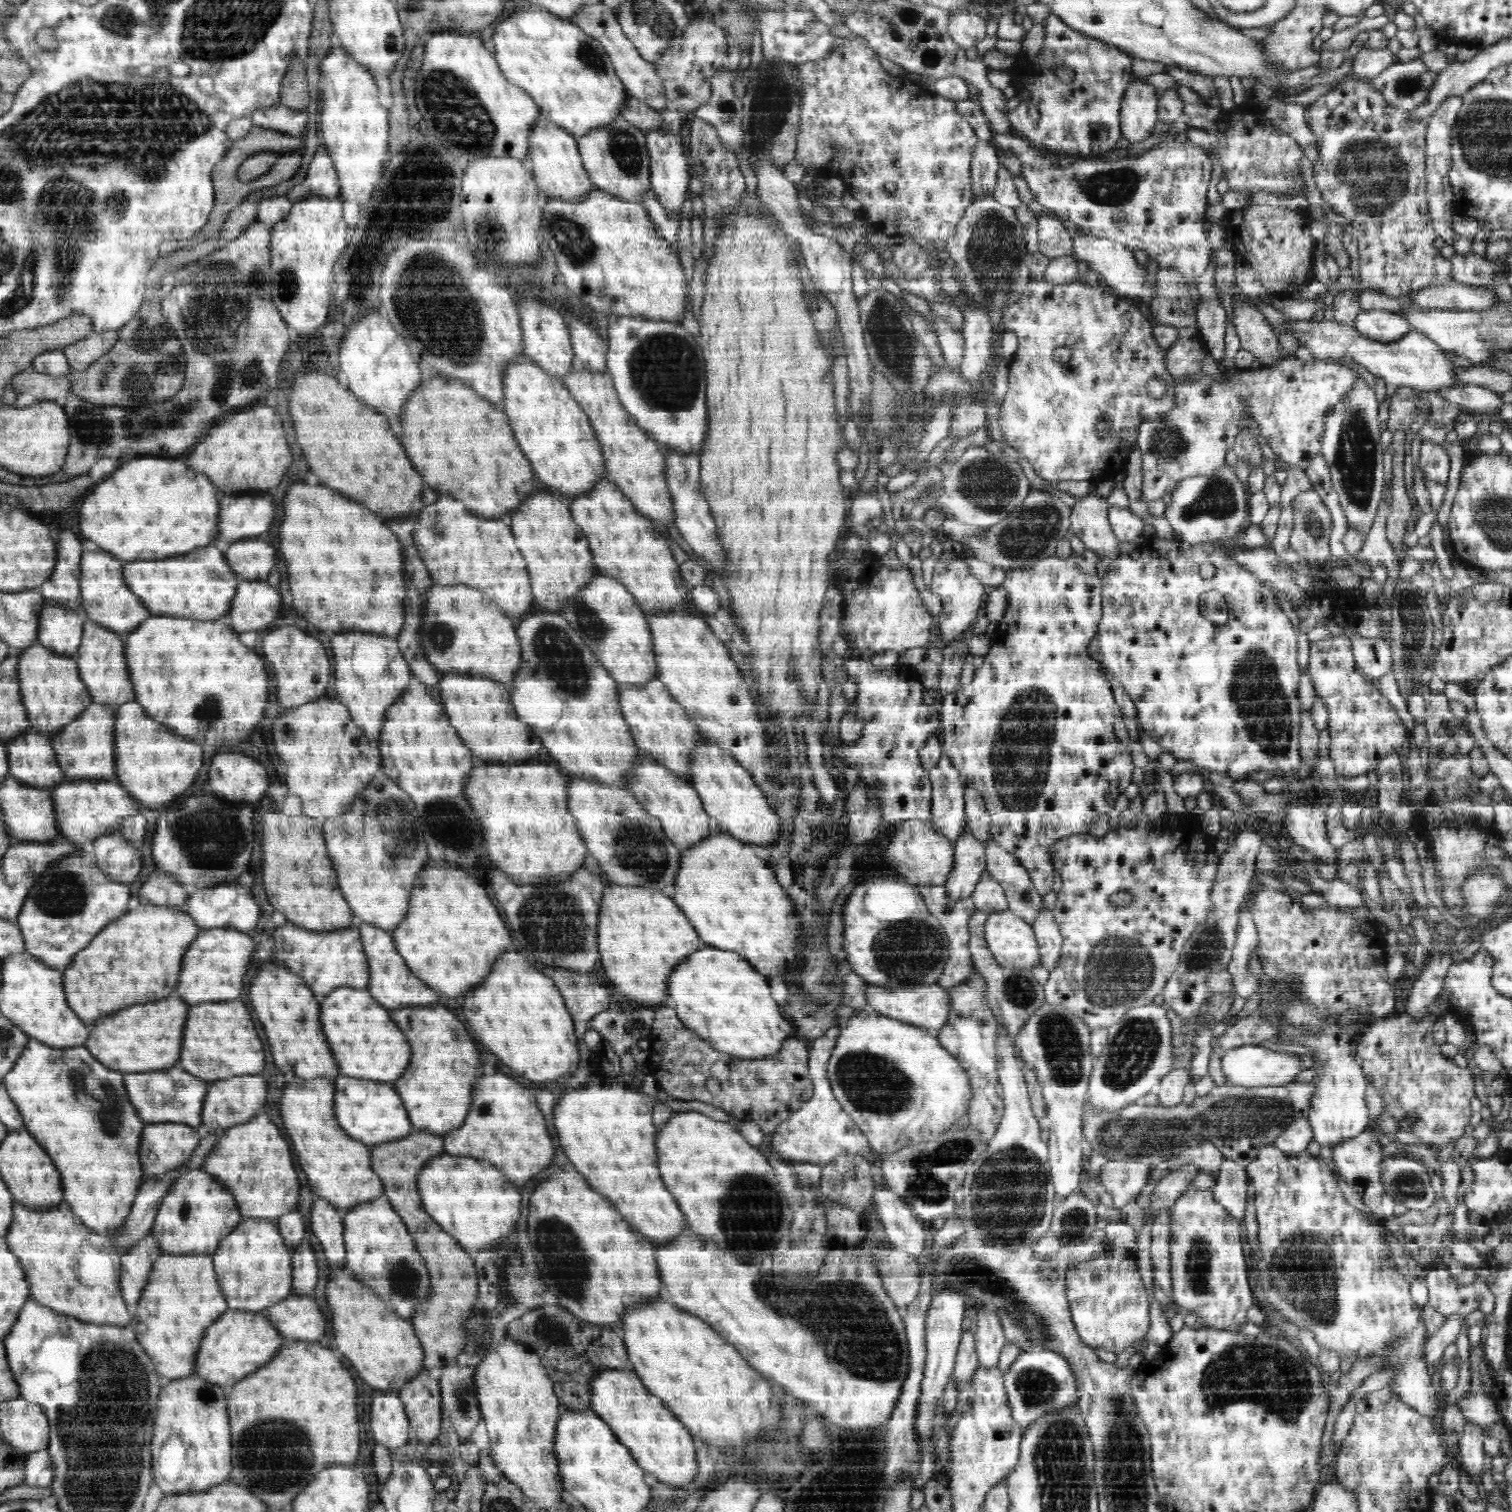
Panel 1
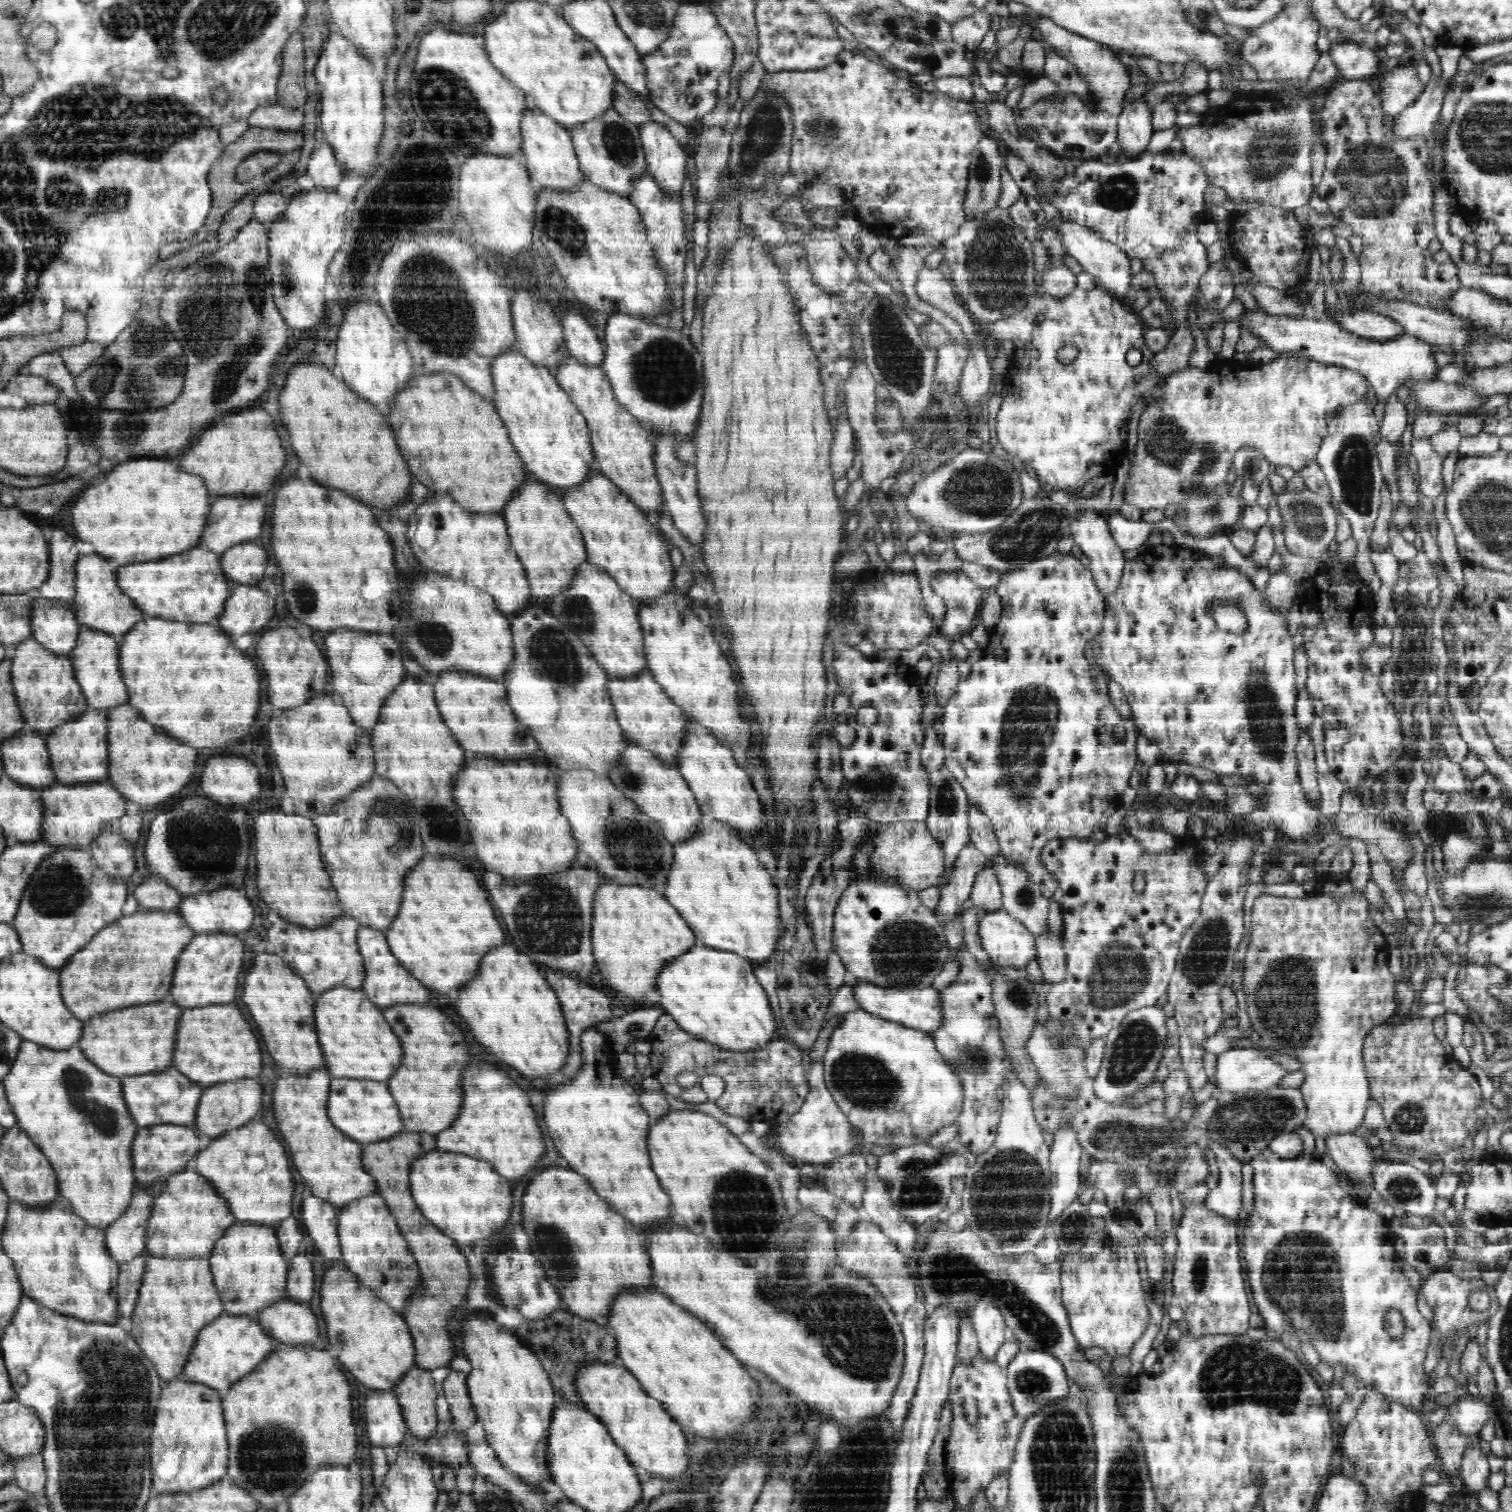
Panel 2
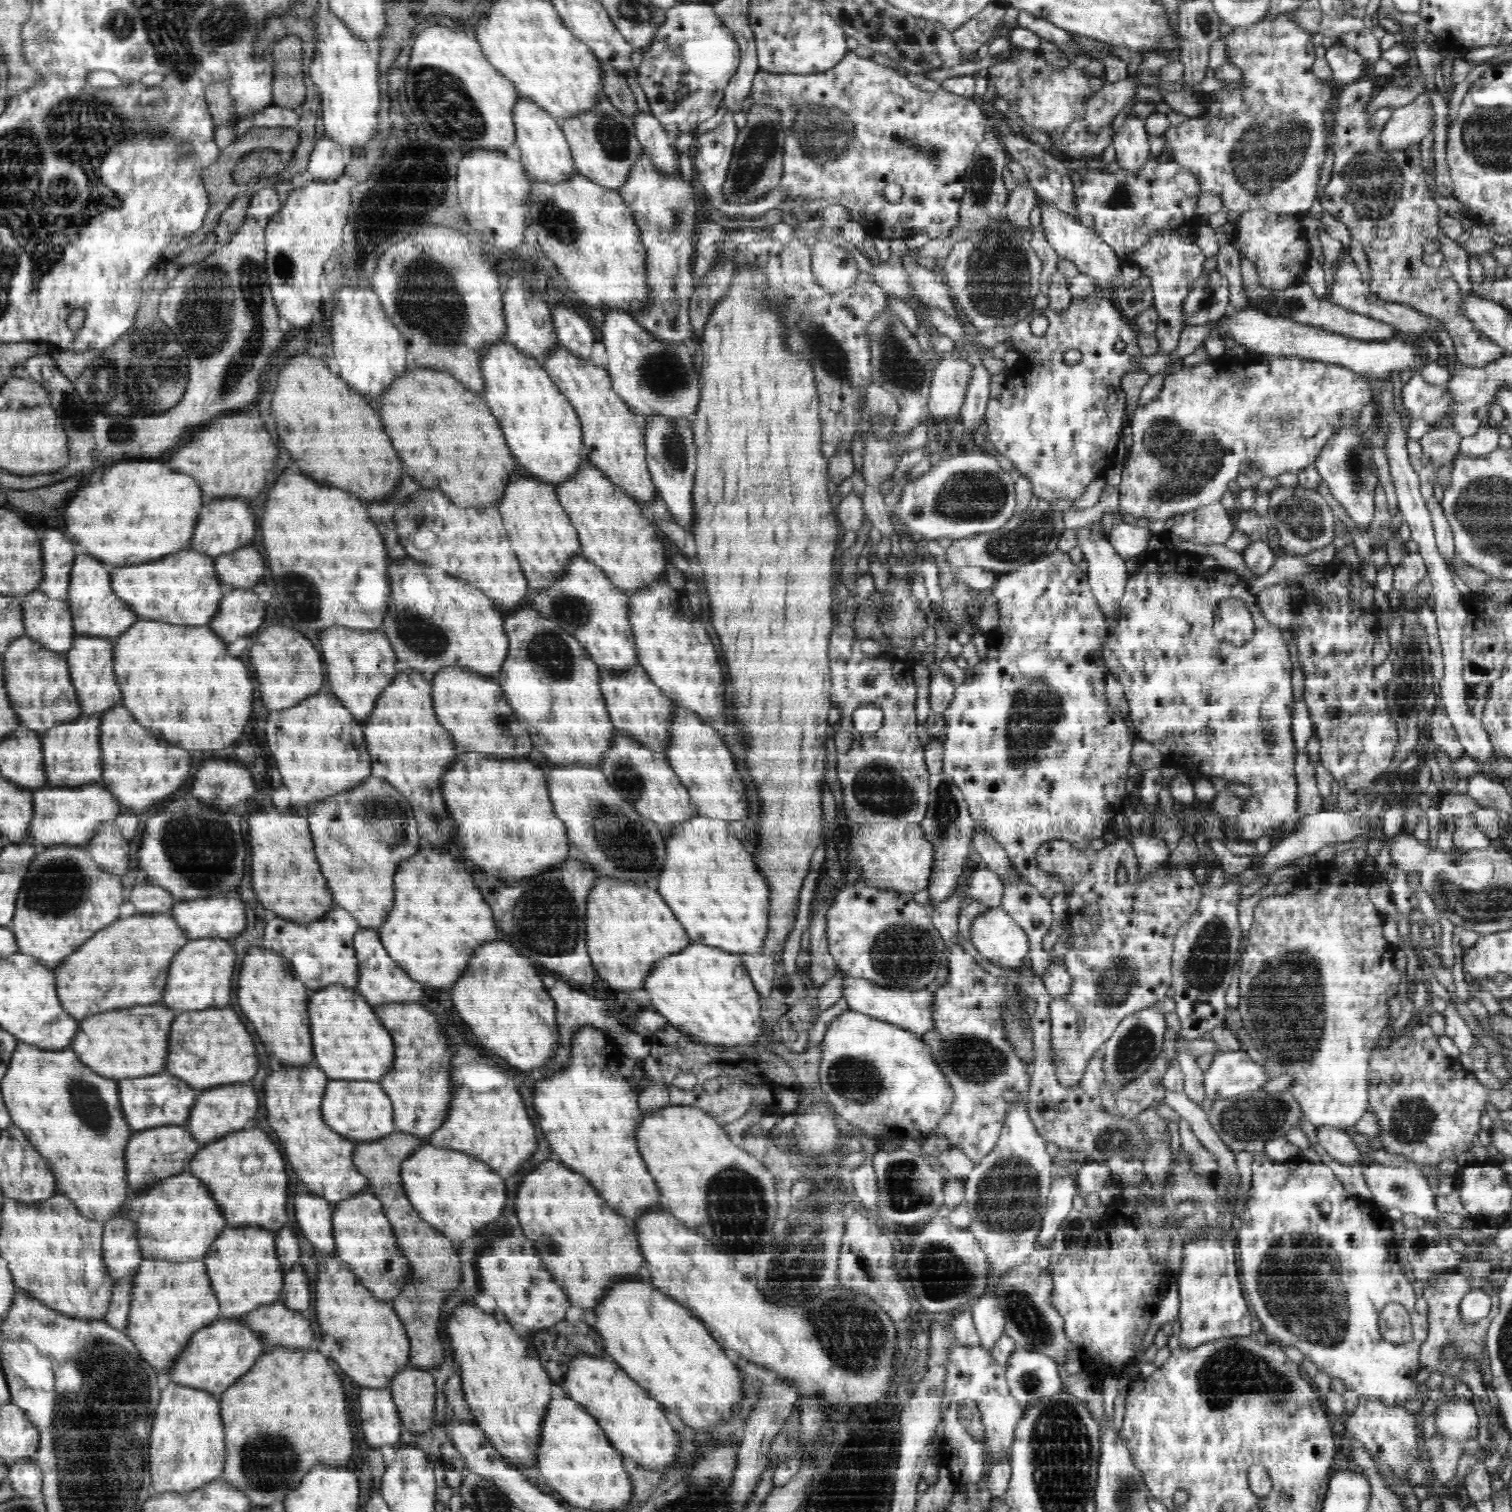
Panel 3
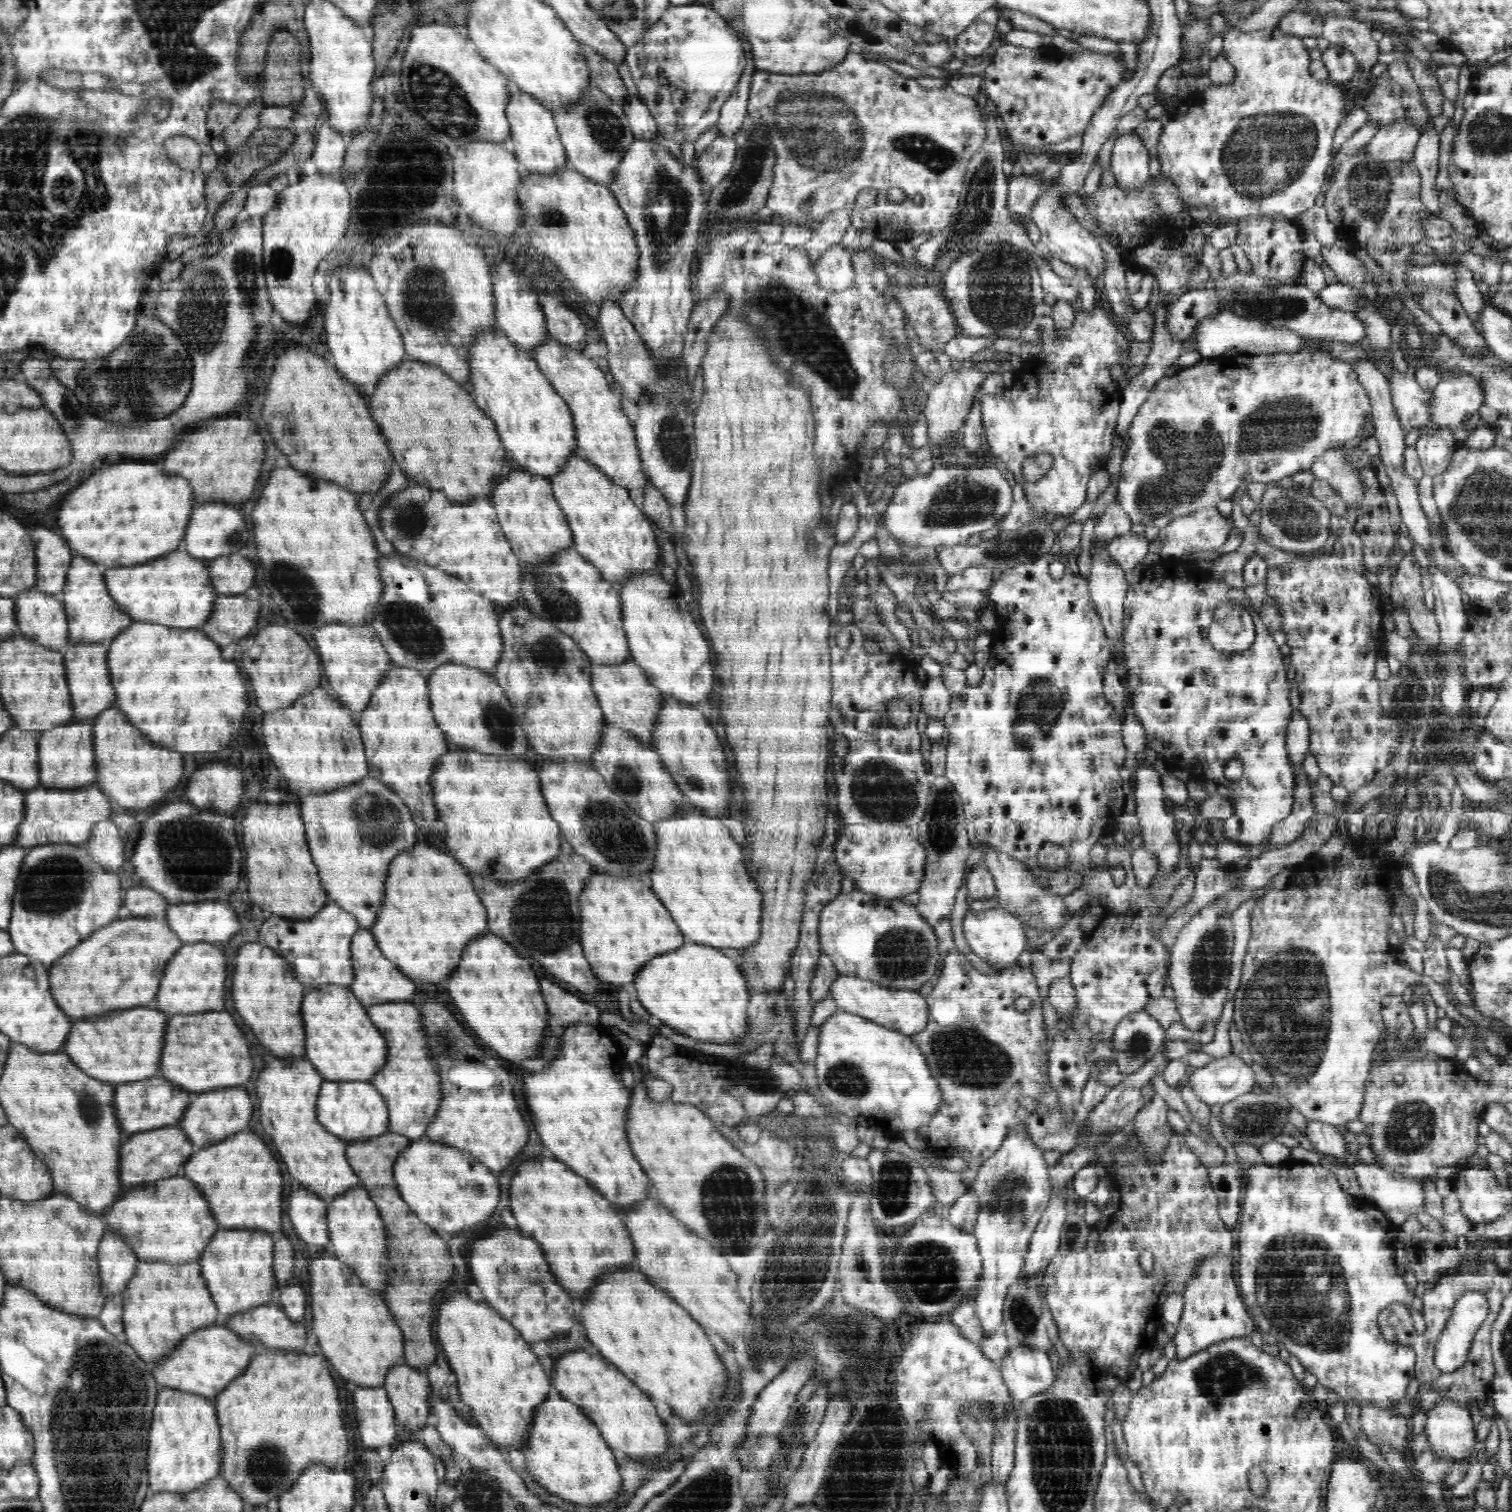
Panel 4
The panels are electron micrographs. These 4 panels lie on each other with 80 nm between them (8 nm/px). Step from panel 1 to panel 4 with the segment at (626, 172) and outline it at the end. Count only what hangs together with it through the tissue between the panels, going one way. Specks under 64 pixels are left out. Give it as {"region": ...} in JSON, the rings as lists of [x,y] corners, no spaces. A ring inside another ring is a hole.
{"region":[[[590,84],[590,90],[578,106],[568,110],[551,110],[551,113],[568,156],[568,165],[594,182],[606,186],[614,184],[614,172],[635,139],[623,107],[612,101],[598,86]]]}

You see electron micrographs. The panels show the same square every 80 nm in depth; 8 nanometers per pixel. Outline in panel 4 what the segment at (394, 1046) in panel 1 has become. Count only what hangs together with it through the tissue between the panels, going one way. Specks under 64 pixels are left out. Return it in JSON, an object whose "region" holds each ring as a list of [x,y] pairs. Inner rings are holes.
{"region":[[[324,985],[316,987],[305,993],[302,1001],[302,1012],[304,1012],[305,1026],[305,1054],[304,1058],[308,1059],[314,1068],[325,1077],[326,1081],[369,1081],[374,1078],[374,1074],[380,1070],[386,1058],[388,1044],[380,1036],[384,1034],[378,1028],[374,1028],[370,1016],[366,1016],[368,1011],[366,1007],[354,996],[354,993],[346,985]]]}

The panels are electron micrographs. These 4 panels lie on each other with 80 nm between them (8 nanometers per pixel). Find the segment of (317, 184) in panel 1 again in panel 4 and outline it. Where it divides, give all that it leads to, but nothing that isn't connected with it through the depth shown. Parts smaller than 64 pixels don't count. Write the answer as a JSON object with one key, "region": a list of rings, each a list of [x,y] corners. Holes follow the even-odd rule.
{"region":[[[324,123],[318,130],[315,142],[316,150],[311,156],[317,166],[317,172],[339,175],[350,141],[350,134],[335,134],[334,130],[331,130],[331,126]]]}

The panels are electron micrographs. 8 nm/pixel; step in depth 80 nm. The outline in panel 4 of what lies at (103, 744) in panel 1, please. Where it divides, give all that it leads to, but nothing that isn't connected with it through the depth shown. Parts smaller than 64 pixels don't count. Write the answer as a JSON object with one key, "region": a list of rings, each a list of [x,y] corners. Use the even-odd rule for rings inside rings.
{"region":[[[96,718],[66,722],[39,734],[38,764],[40,765],[40,787],[46,789],[78,789],[94,784],[97,778],[96,746],[93,726]]]}

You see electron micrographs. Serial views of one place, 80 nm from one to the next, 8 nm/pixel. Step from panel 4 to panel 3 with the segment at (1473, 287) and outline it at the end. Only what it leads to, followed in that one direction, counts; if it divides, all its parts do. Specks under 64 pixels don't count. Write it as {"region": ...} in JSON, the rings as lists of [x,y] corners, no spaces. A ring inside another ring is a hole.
{"region":[[[1442,233],[1438,234],[1437,239],[1441,243],[1440,251],[1444,254],[1442,266],[1450,271],[1452,279],[1458,283],[1461,294],[1466,296],[1467,293],[1474,293],[1473,282],[1470,278],[1469,254],[1466,249],[1456,240],[1444,237]]]}

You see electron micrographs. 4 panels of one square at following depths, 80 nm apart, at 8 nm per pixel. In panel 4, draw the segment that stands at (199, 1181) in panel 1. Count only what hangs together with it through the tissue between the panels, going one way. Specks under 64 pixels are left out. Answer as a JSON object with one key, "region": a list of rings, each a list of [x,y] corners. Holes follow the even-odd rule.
{"region":[[[179,1174],[177,1176],[146,1183],[132,1192],[124,1193],[112,1208],[100,1214],[106,1228],[120,1235],[132,1248],[139,1261],[166,1261],[168,1264],[184,1264],[196,1261],[220,1229],[217,1218],[212,1215],[211,1205],[194,1180]]]}

